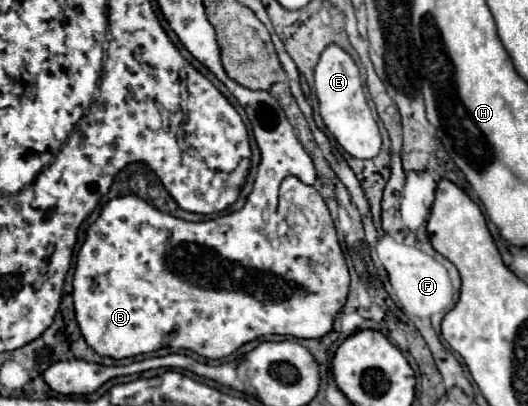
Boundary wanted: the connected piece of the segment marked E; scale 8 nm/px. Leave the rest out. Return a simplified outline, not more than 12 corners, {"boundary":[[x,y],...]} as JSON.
{"boundary":[[337,45],[315,67],[319,115],[357,159],[381,149],[359,69]]}

